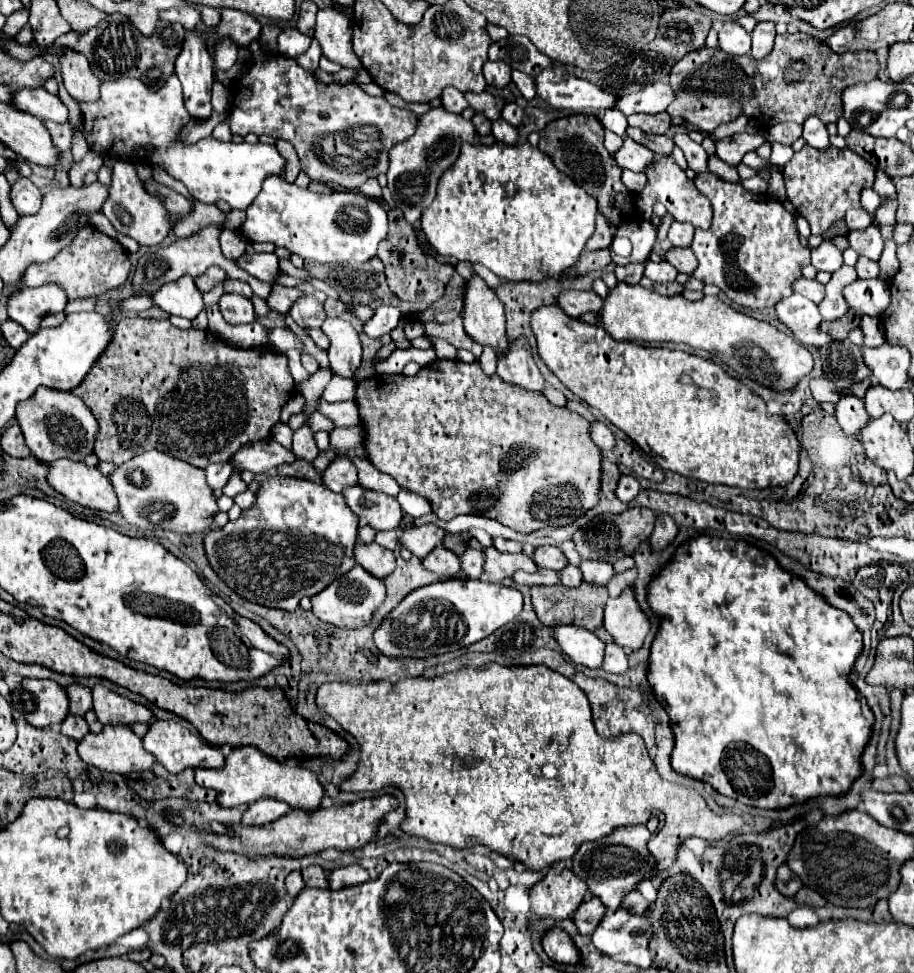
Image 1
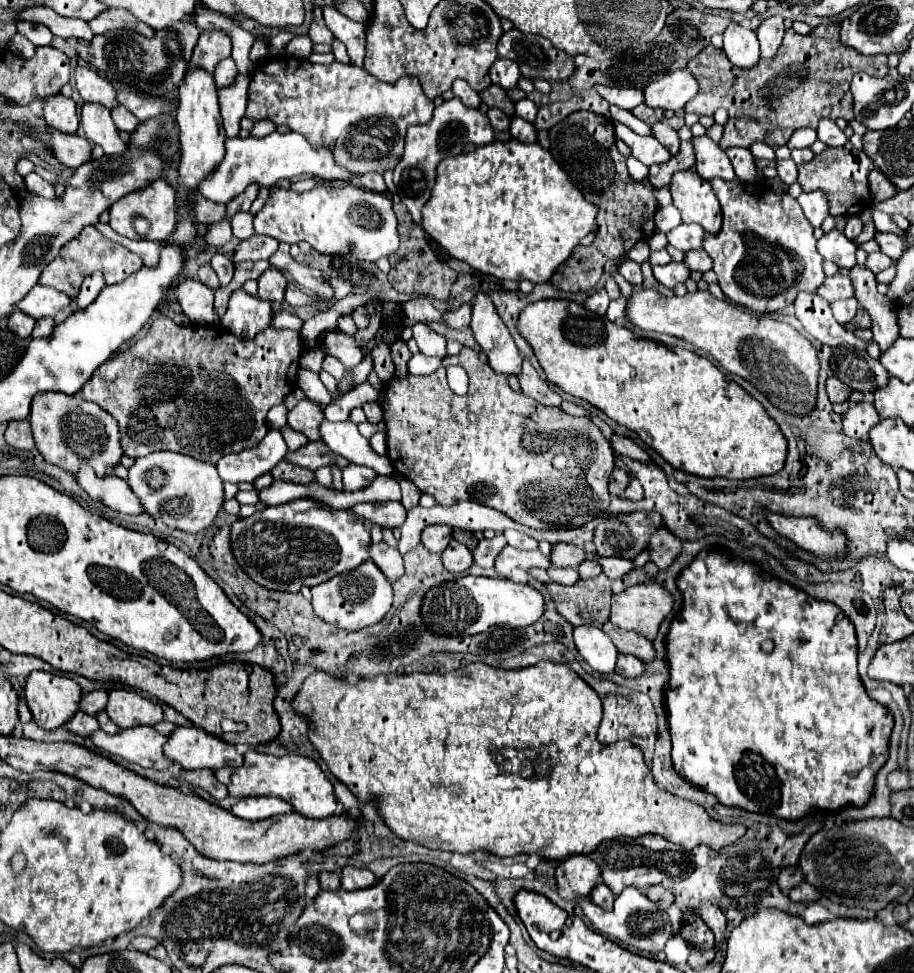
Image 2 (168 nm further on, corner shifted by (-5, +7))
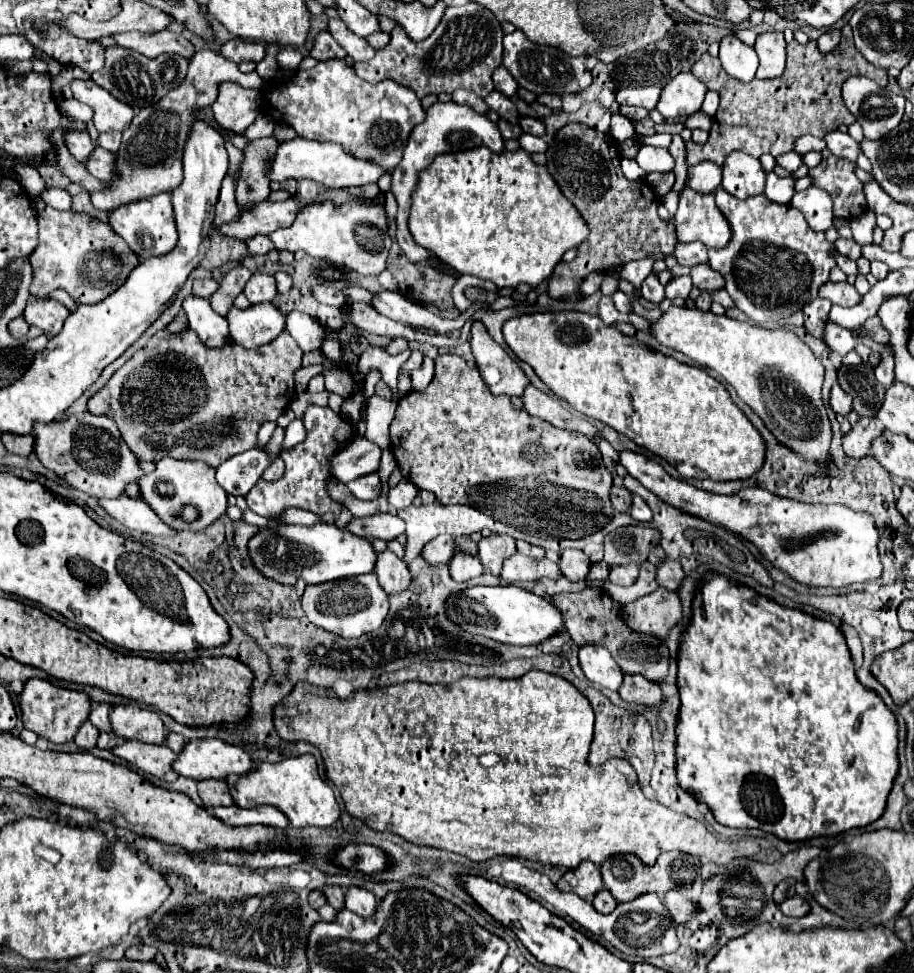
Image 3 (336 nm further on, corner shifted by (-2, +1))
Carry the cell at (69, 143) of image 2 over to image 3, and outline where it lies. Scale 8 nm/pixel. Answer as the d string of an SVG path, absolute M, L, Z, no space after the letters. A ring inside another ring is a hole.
M96 148L96 150L90 154L90 158L86 160L84 166L86 166L86 170L88 170L94 178L106 182L106 180L110 180L110 176L112 176L114 154L108 152L108 150L104 150L104 148Z

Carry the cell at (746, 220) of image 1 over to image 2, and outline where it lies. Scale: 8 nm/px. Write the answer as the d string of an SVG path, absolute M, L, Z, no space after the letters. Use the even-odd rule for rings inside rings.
M713 178L711 186L721 202L723 228L715 236L705 234L703 248L713 258L713 270L719 278L719 286L729 300L759 314L777 312L793 304L793 300L797 298L797 292L815 292L823 284L825 280L823 258L819 256L815 248L817 240L813 238L813 226L805 218L796 199L786 192L775 192L767 187L760 189L759 192L757 186L741 184L737 180L727 182L721 178Z

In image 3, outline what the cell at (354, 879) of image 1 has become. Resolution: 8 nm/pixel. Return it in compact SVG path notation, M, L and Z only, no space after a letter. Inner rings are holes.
M350 886L348 894L346 894L346 910L354 912L362 918L370 918L374 908L376 908L376 896L370 890Z

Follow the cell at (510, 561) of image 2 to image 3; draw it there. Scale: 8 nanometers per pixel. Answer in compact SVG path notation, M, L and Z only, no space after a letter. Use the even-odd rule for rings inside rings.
M516 552L510 558L506 558L506 562L502 566L502 578L510 584L534 582L534 580L540 580L544 576L546 578L558 578L560 576L558 564L554 564L546 558L536 560L536 558L530 558L530 556Z

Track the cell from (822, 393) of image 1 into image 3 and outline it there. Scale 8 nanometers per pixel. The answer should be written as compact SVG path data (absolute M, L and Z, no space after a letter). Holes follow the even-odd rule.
M836 384L836 386L832 386L832 390L830 390L830 406L832 406L832 410L834 410L836 414L846 416L846 414L852 410L852 398L850 398L850 394L846 394L846 392Z

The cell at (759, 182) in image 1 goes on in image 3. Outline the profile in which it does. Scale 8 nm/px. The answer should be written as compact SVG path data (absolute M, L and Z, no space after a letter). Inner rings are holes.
M700 162L688 168L686 186L696 192L714 192L722 182L722 168L714 162Z

